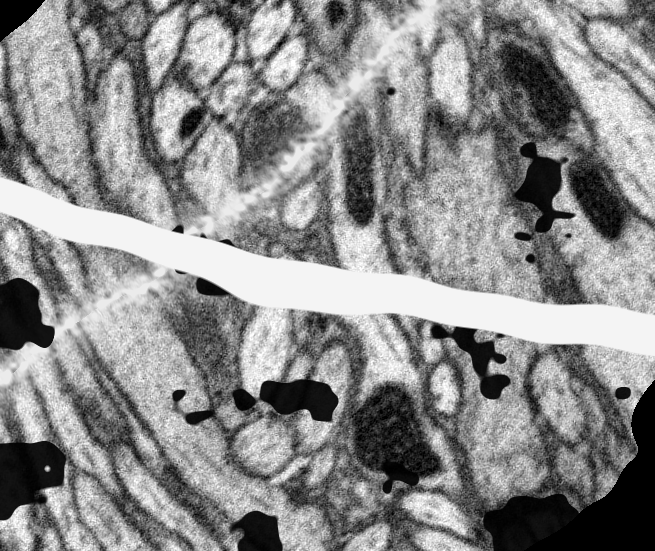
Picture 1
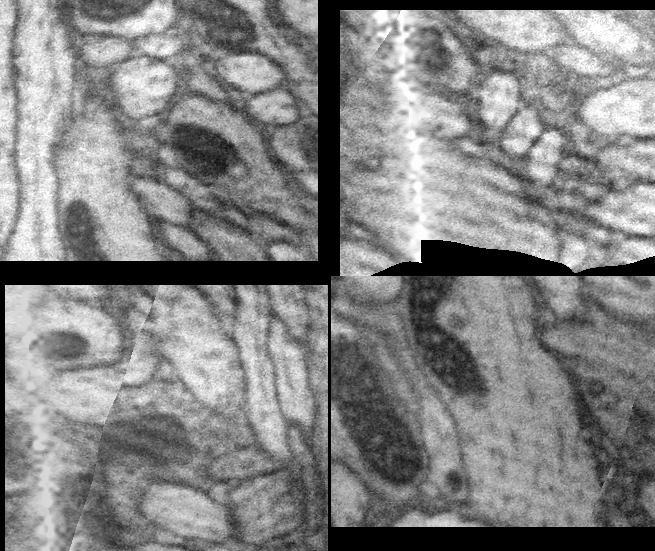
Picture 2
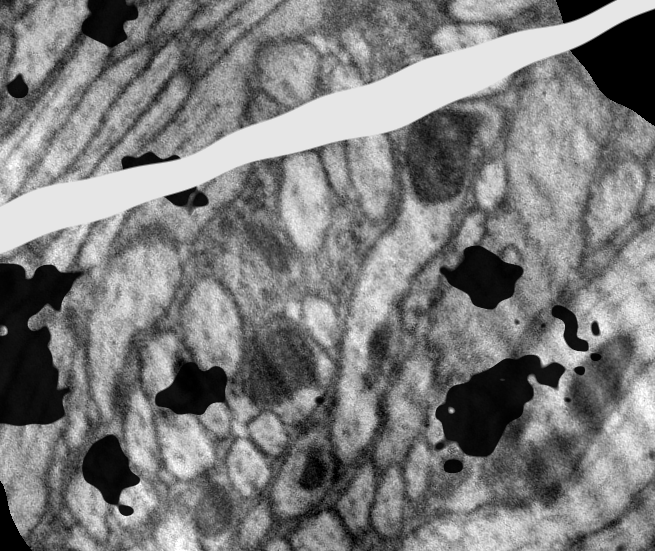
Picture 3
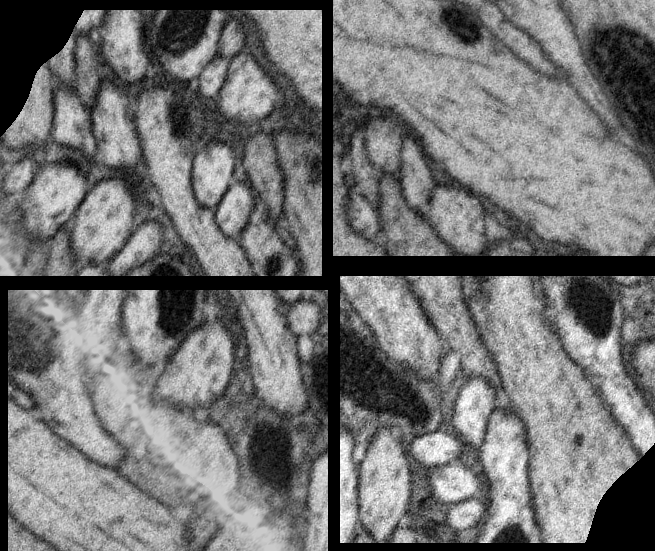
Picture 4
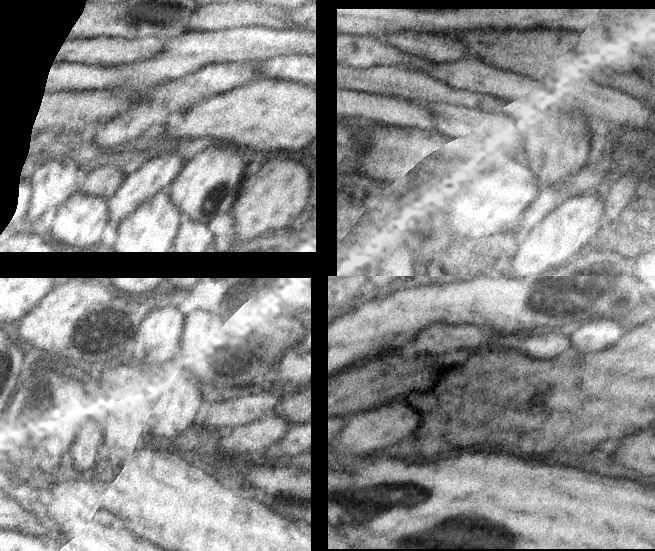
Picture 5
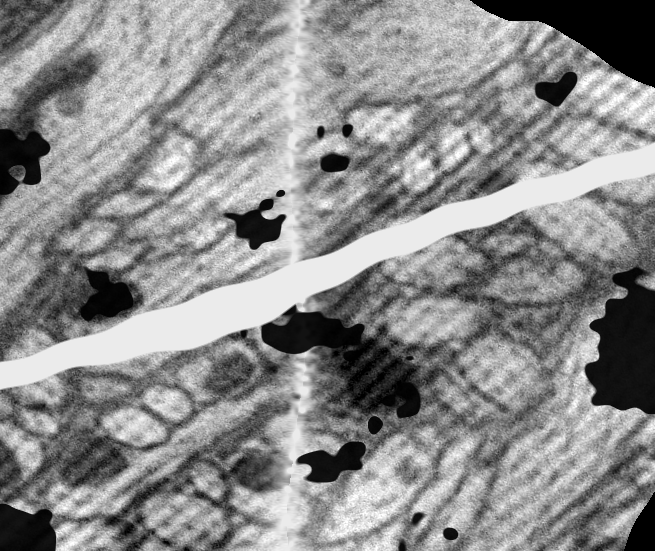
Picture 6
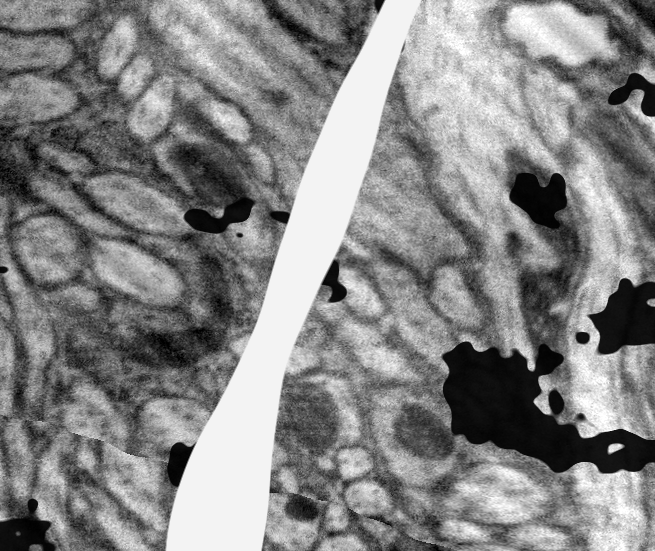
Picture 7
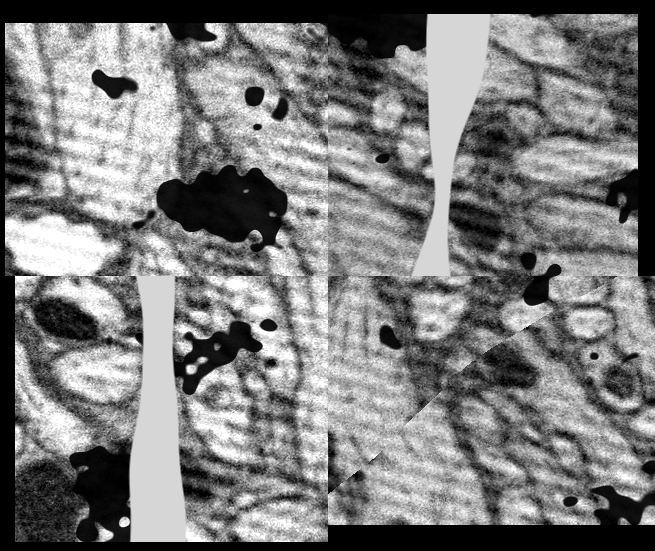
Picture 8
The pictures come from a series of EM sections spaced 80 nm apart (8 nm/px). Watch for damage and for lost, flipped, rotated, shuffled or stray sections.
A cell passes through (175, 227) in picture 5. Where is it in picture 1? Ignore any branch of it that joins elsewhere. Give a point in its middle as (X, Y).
(211, 41)

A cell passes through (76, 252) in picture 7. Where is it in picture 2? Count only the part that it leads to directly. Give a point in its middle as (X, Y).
(261, 507)

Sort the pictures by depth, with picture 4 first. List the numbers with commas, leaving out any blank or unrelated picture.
4, 8, 6, 2, 7, 5, 3, 1

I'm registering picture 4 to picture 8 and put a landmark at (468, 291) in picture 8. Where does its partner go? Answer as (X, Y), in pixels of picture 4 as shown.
(223, 95)

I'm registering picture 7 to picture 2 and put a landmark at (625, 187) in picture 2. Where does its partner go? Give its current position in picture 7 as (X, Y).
(40, 28)

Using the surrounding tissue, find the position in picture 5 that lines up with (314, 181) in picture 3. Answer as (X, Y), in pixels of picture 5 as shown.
(500, 210)

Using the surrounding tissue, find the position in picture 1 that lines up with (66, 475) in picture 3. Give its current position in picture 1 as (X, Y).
(83, 13)

